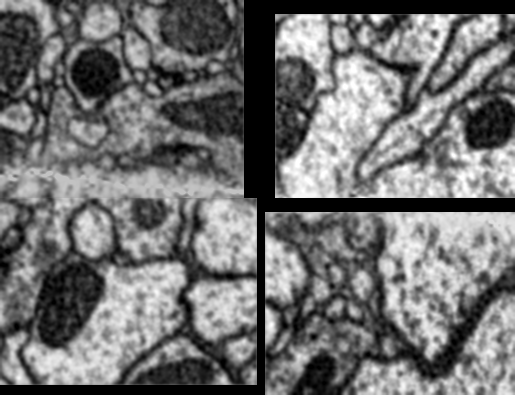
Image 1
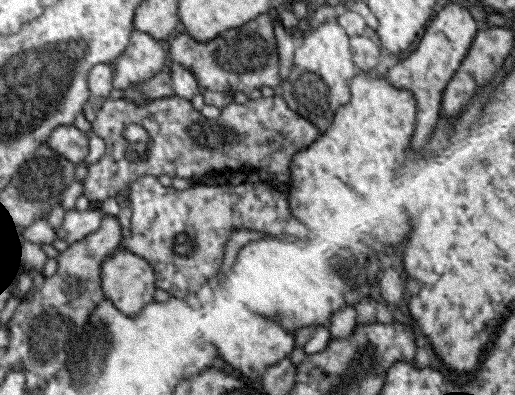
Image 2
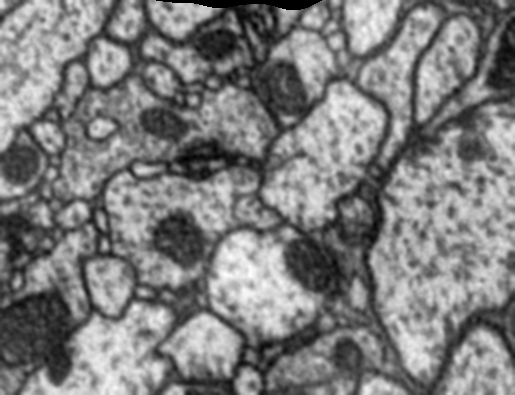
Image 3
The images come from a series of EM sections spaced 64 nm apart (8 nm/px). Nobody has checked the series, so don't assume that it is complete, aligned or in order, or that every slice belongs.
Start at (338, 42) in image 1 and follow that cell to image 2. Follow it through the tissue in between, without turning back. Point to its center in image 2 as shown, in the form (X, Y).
(365, 54)

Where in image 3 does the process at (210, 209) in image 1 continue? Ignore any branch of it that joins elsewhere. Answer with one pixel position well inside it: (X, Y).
(269, 285)

